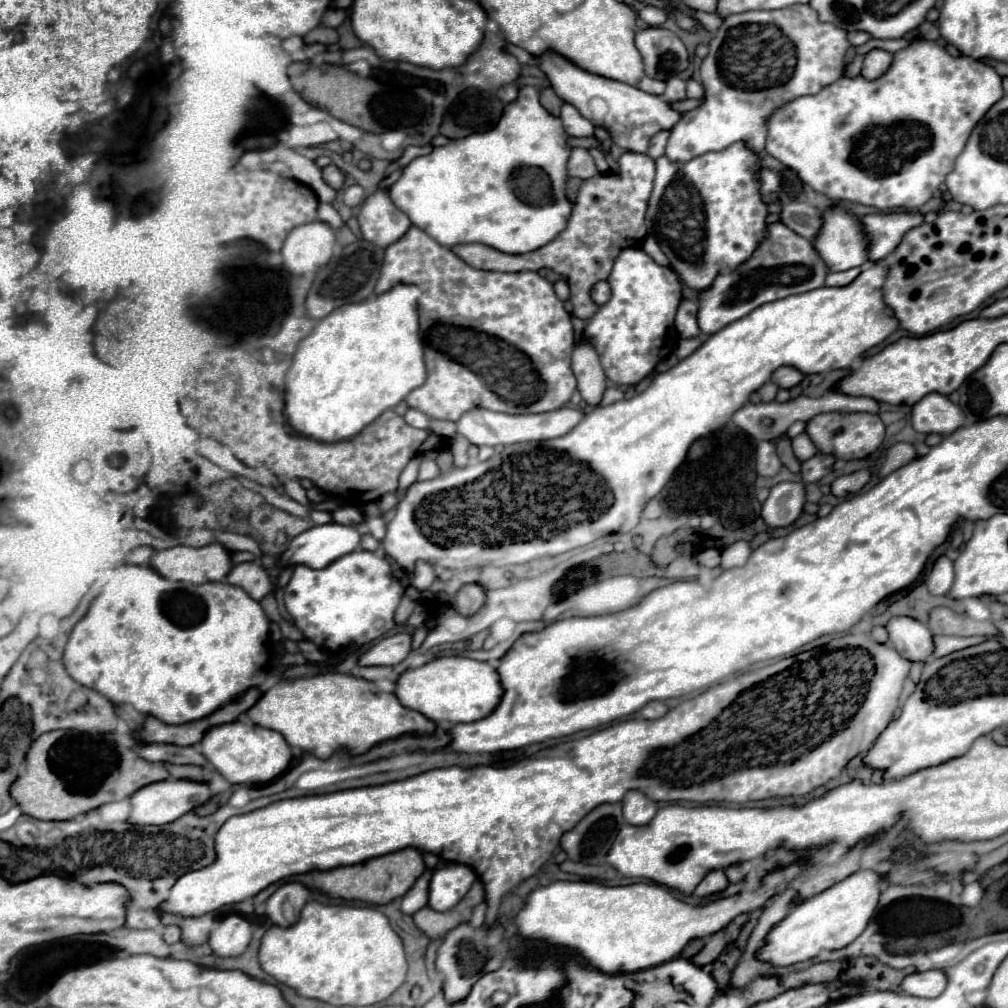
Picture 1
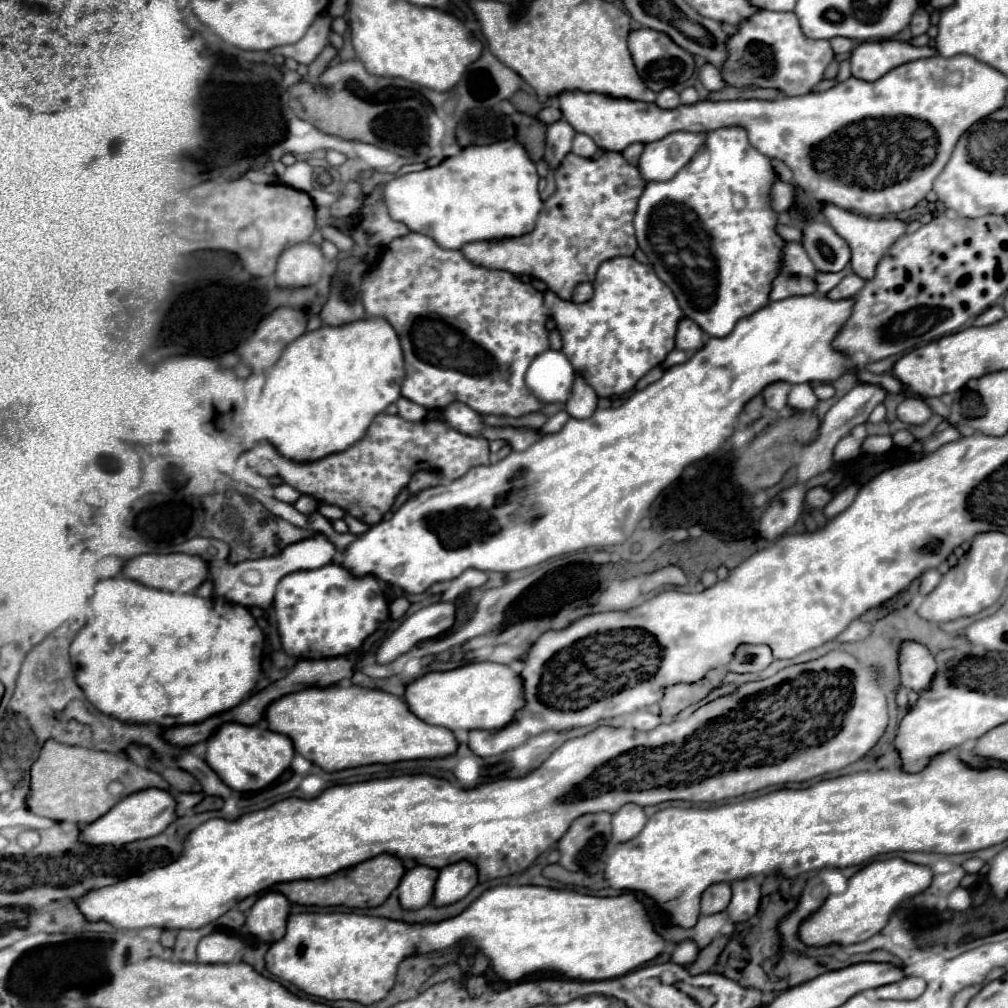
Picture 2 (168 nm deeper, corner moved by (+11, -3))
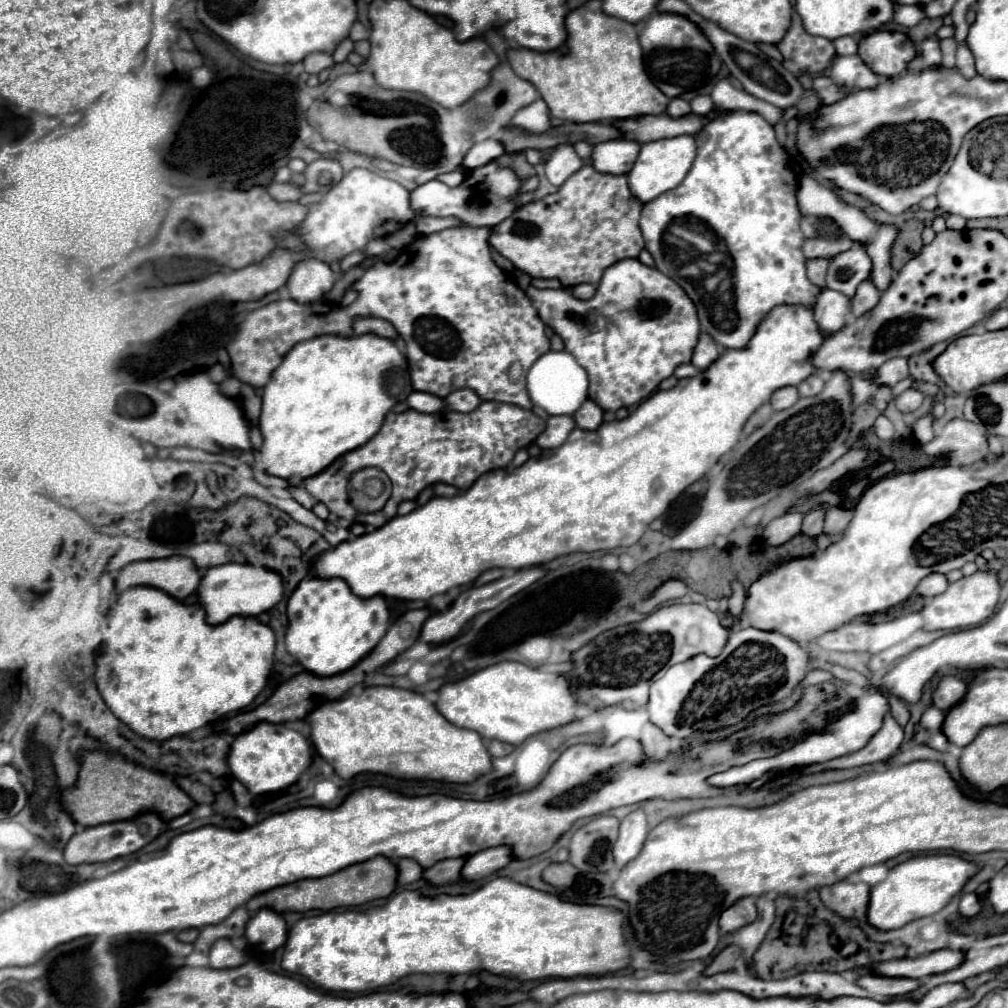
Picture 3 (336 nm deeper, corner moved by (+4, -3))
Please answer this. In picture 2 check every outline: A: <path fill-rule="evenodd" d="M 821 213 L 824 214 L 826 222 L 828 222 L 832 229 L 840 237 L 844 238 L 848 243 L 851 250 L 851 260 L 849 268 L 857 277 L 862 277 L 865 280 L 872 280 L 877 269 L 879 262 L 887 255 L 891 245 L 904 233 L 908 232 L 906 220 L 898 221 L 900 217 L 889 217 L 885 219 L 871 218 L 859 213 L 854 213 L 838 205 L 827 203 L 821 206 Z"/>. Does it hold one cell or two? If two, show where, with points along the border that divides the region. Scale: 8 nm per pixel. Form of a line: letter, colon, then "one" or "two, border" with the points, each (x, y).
A: one

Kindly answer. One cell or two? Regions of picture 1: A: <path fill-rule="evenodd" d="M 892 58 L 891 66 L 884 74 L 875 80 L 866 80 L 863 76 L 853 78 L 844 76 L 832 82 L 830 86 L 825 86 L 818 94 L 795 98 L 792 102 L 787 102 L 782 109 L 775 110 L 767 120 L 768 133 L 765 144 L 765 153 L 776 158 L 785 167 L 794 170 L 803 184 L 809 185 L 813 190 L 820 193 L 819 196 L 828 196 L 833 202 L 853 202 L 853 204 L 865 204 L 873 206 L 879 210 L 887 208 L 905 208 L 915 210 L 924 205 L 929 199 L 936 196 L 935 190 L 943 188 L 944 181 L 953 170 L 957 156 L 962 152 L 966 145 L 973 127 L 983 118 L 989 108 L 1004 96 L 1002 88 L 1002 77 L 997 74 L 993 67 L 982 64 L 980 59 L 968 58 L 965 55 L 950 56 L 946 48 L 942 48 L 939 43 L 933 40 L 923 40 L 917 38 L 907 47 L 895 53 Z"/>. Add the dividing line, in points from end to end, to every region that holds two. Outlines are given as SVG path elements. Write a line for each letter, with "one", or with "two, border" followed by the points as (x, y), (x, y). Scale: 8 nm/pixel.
A: one

